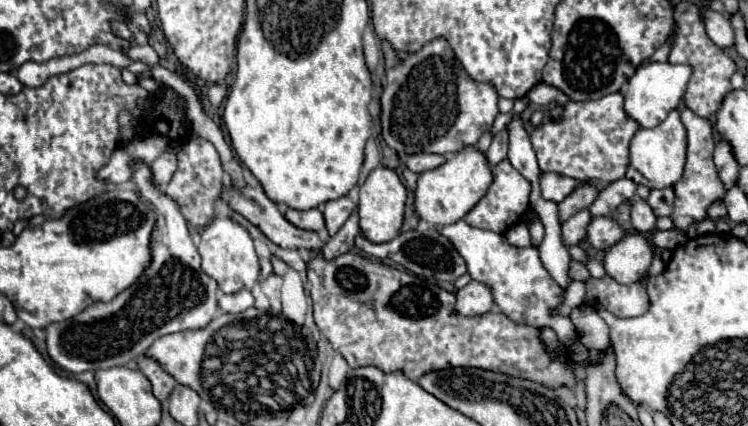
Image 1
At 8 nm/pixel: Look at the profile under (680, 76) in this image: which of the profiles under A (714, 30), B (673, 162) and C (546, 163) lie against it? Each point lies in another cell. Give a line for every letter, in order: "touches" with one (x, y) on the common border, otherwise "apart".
A: apart
B: touches (660, 122)
C: touches (626, 113)

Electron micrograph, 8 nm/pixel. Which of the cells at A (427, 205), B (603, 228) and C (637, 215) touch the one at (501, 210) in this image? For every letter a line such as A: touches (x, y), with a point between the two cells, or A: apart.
A: touches (484, 195)
B: apart
C: apart

